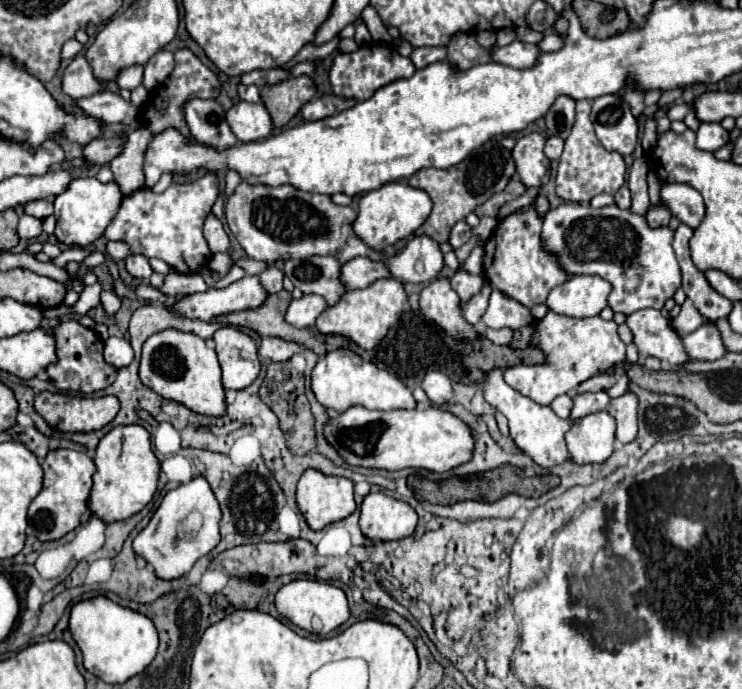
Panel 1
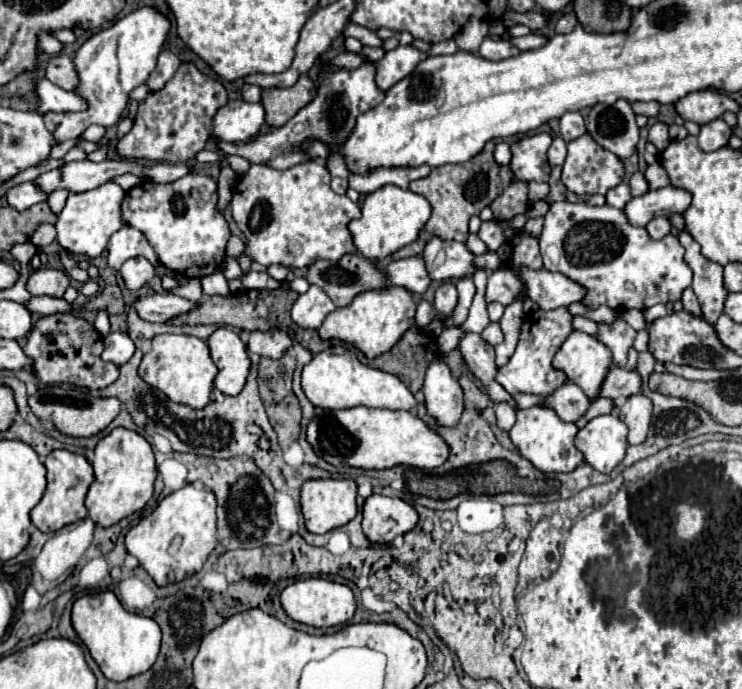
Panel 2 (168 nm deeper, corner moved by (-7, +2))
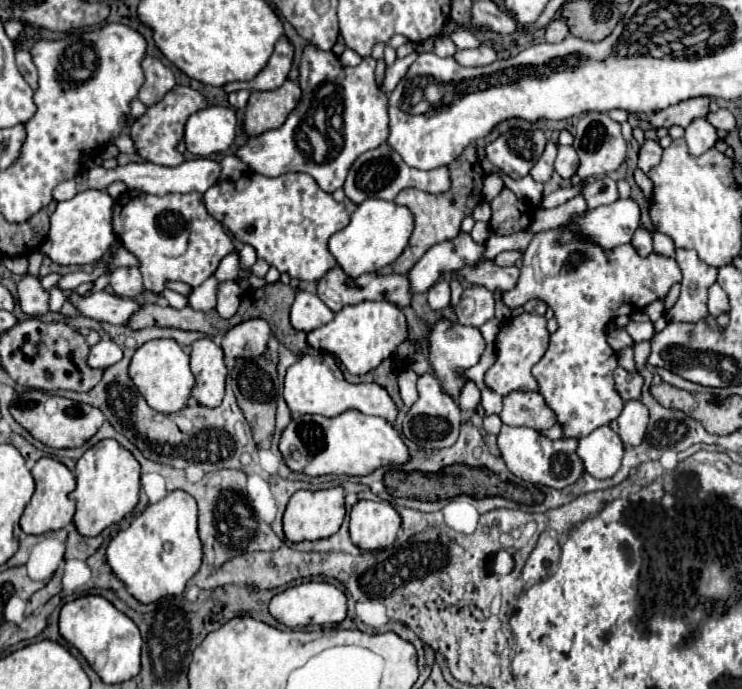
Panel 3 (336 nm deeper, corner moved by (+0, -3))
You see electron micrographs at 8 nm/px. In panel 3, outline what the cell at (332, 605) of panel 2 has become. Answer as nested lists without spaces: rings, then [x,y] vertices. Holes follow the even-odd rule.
[[[300,583],[278,593],[270,601],[270,615],[286,627],[302,625],[336,625],[346,617],[346,595],[330,583]]]

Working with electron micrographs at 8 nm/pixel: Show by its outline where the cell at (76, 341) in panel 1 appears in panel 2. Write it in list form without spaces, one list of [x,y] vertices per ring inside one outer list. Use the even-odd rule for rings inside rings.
[[[51,314],[41,316],[27,336],[23,346],[25,354],[33,358],[35,374],[45,384],[67,382],[89,390],[101,390],[119,378],[119,368],[101,360],[103,338],[101,334],[77,314]]]

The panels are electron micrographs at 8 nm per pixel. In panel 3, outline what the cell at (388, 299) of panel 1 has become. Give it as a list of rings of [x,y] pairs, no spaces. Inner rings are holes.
[[[362,301],[358,305],[346,305],[336,317],[308,333],[308,345],[320,351],[328,351],[340,359],[340,363],[352,375],[364,375],[376,369],[384,359],[392,357],[398,345],[408,337],[406,317],[388,301]]]

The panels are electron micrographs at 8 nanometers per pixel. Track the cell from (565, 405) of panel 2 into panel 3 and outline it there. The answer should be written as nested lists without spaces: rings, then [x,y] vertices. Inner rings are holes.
[[[508,393],[502,401],[502,411],[498,415],[506,425],[526,425],[536,431],[550,429],[556,423],[554,413],[546,407],[542,395],[538,393]]]

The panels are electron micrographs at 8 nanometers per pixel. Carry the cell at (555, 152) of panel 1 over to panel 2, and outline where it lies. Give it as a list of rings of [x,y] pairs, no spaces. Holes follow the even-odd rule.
[[[557,136],[547,152],[547,160],[551,166],[557,166],[557,164],[565,162],[565,156],[567,156],[567,142],[561,136]]]

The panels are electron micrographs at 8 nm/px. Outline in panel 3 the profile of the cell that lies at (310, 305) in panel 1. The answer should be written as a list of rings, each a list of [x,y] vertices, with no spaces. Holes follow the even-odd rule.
[[[300,291],[290,311],[290,323],[298,331],[312,331],[322,327],[334,319],[334,313],[322,303],[322,299],[314,293]]]

